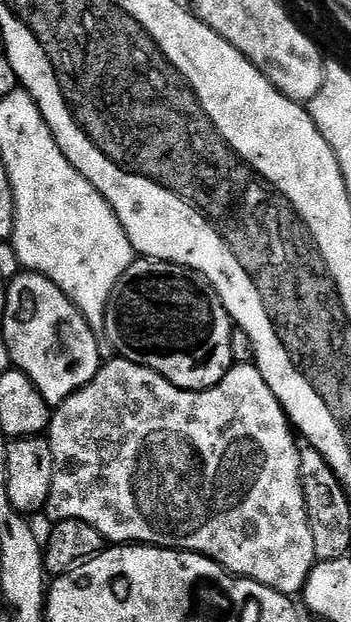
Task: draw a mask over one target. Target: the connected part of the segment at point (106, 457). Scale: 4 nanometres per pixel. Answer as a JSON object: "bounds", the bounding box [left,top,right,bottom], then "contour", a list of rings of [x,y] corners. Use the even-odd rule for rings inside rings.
{"bounds":[45,356,316,595],"contour":[[[115,356],[113,360],[107,365],[105,362],[89,383],[76,390],[68,399],[64,399],[64,403],[60,403],[53,410],[48,440],[52,447],[54,474],[52,491],[46,500],[45,516],[55,523],[68,519],[88,523],[96,527],[96,531],[100,531],[100,535],[110,543],[137,543],[159,549],[184,549],[189,553],[203,553],[237,578],[246,577],[249,581],[266,585],[269,589],[287,595],[301,594],[306,588],[308,575],[316,564],[316,547],[312,541],[312,527],[308,523],[308,511],[302,490],[302,454],[300,445],[294,442],[296,433],[290,424],[290,418],[282,409],[276,395],[272,395],[268,383],[264,383],[264,375],[260,375],[258,366],[253,363],[235,364],[227,371],[219,385],[197,393],[168,383],[168,379],[143,365],[126,361],[120,356]]]}

